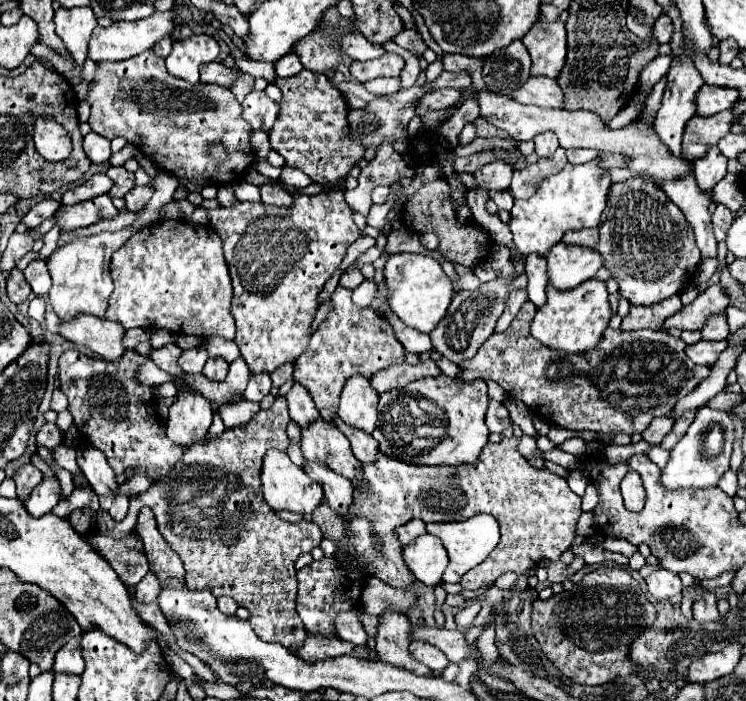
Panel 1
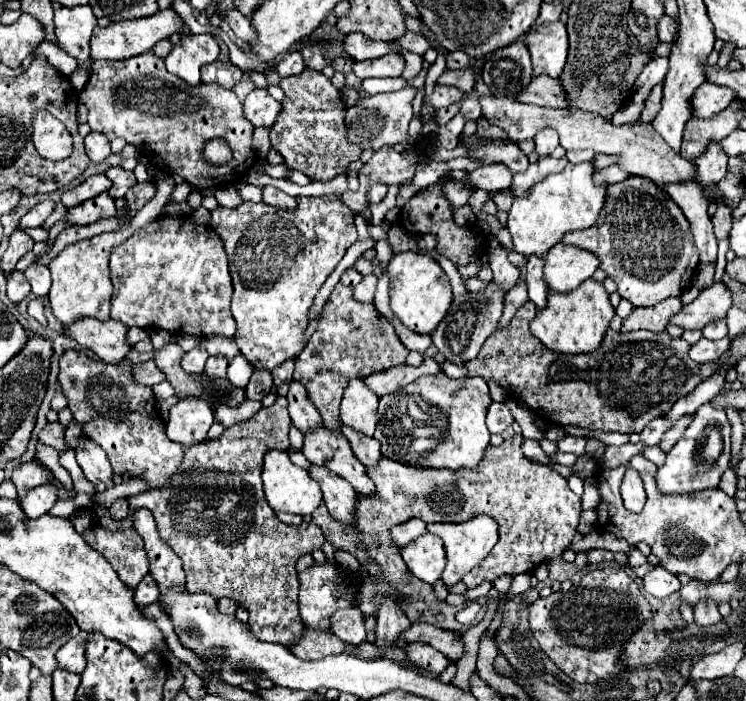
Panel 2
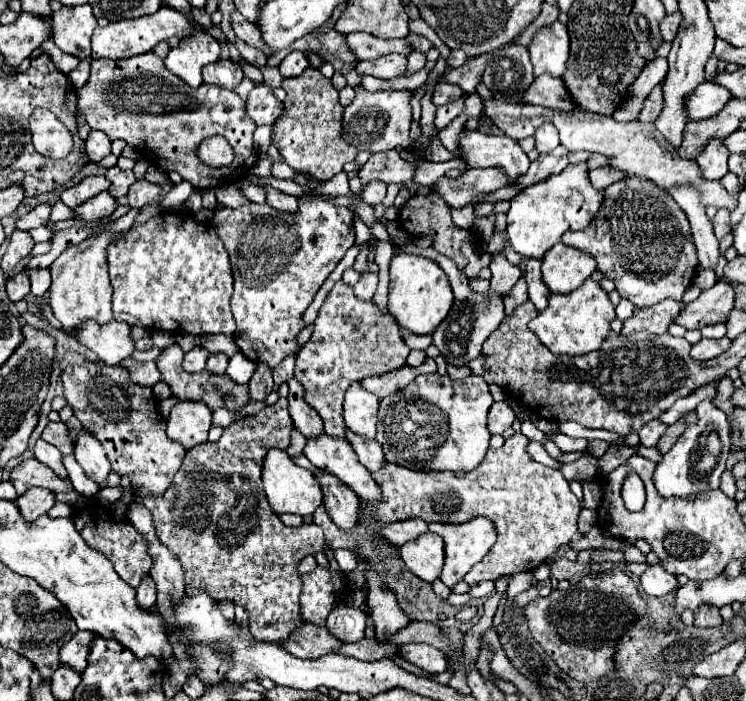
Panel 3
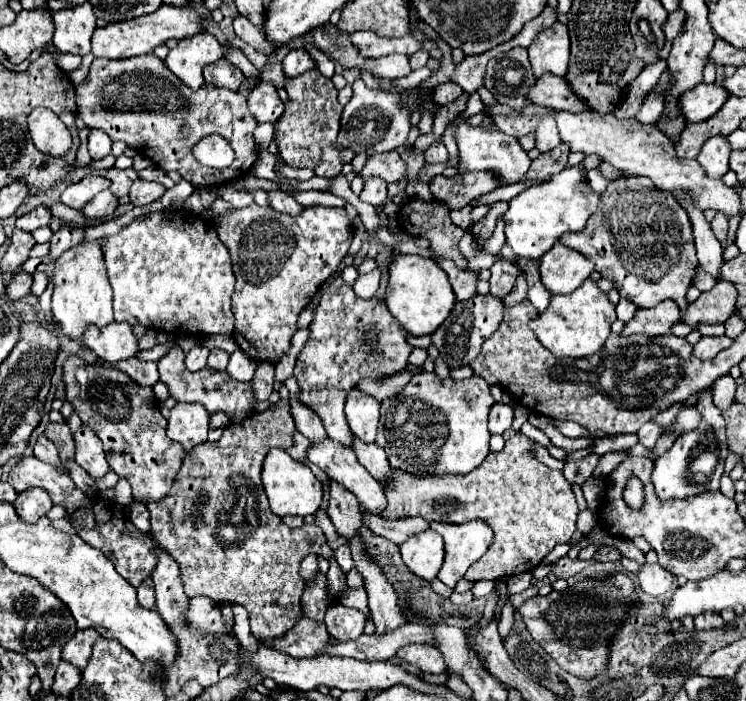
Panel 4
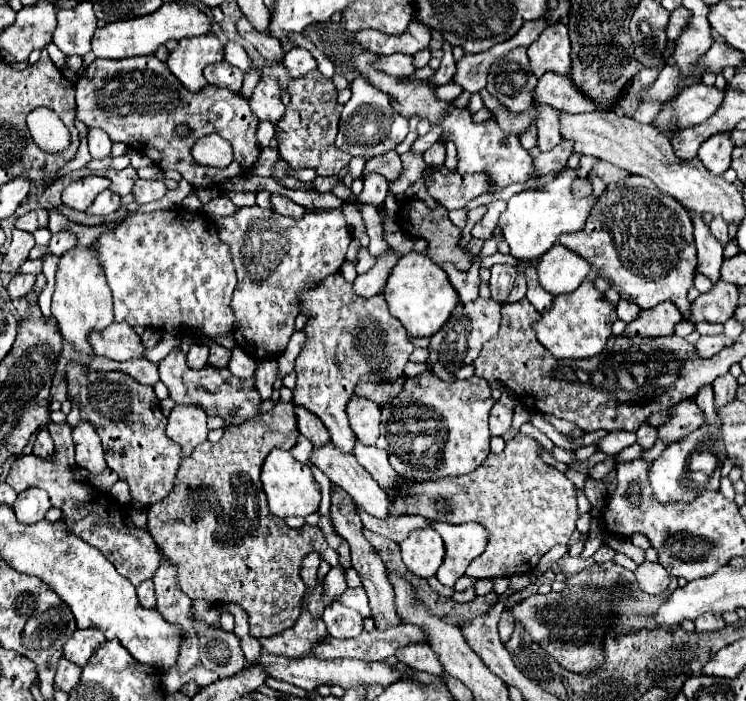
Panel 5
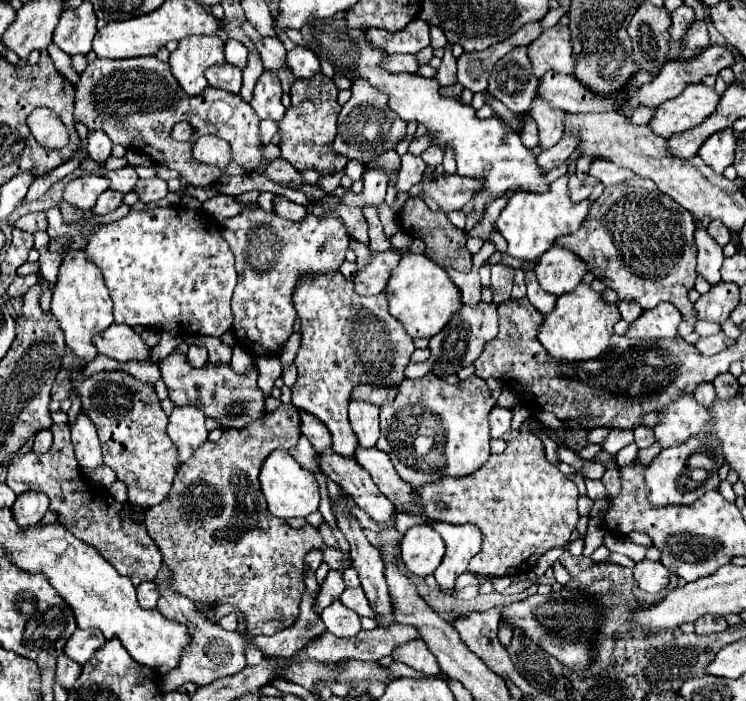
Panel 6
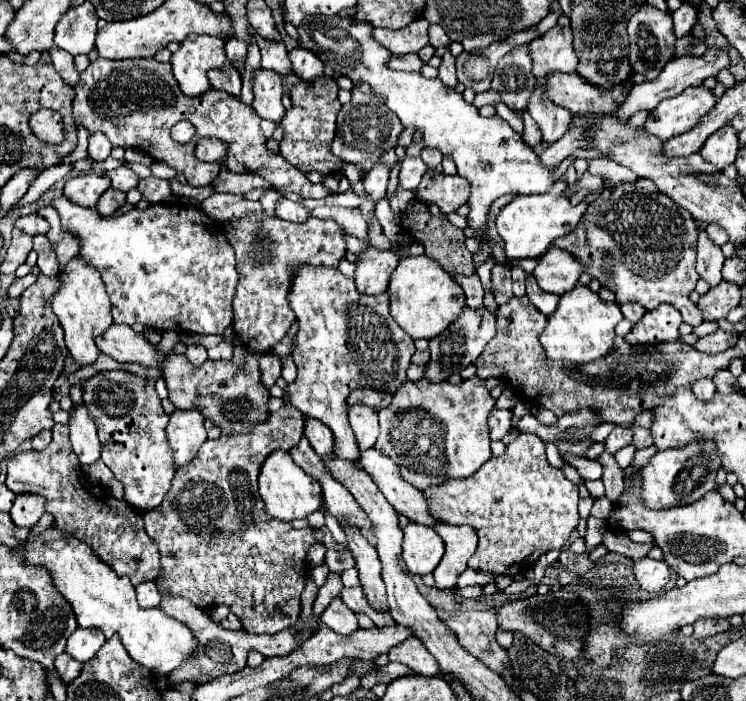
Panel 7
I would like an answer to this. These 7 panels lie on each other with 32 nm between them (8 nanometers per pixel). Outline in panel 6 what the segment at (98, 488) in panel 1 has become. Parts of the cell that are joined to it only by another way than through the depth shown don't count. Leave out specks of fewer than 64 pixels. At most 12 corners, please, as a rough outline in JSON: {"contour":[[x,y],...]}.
{"contour":[[88,416],[72,424],[72,444],[82,468],[104,466],[100,440]]}

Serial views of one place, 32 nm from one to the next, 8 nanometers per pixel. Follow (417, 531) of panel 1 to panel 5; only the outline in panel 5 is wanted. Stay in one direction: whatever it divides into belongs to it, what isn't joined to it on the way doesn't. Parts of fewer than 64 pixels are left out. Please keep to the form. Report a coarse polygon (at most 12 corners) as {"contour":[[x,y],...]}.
{"contour":[[360,512],[364,528],[396,544],[428,526],[422,516],[376,520]]}

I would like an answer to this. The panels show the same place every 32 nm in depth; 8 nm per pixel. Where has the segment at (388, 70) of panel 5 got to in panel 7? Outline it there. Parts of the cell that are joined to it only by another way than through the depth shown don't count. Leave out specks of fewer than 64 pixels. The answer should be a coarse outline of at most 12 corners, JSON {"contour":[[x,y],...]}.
{"contour":[[418,54],[392,56],[388,68],[402,72],[420,72]]}

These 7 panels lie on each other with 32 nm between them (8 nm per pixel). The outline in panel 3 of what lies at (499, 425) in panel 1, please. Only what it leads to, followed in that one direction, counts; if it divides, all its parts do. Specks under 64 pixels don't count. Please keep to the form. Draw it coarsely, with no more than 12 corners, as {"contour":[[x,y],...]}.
{"contour":[[494,402],[488,412],[490,434],[502,434],[514,422],[506,402]]}

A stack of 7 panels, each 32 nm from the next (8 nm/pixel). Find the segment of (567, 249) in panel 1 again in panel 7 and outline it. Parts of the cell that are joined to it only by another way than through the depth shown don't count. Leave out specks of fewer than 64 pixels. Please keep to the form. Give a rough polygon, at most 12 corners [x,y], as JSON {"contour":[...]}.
{"contour":[[552,246],[534,276],[544,292],[562,296],[578,284],[582,264]]}

